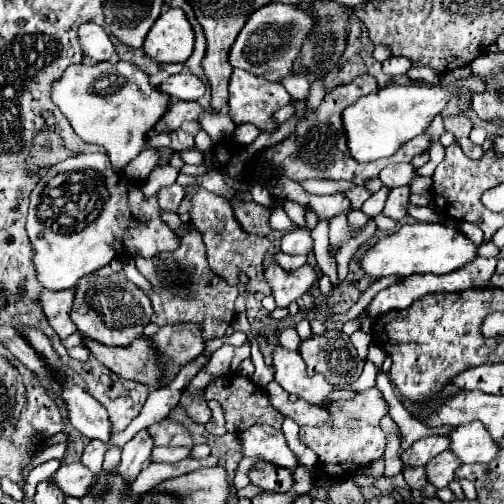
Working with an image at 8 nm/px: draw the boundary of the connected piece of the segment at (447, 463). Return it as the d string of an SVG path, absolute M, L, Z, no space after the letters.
M444 451L442 455L436 455L430 463L426 463L426 479L428 483L432 483L436 489L448 487L448 483L454 479L454 471L460 467L462 463L458 459L454 459L454 455L450 451Z

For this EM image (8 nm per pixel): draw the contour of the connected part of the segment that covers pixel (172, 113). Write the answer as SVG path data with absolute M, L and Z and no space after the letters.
M172 101L168 105L168 111L166 115L162 115L160 123L154 125L154 129L158 133L162 131L174 131L174 129L180 129L180 125L184 121L194 121L194 119L200 119L202 115L202 107L194 101Z

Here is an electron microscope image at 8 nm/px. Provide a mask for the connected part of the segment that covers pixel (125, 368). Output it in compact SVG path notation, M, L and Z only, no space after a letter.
M84 337L84 345L102 365L106 365L116 375L144 383L152 389L162 387L162 371L156 365L154 349L150 349L144 337L134 339L130 347L106 347L104 343L98 343L88 337Z

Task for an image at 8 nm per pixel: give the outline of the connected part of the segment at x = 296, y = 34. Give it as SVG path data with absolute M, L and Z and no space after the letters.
M268 3L250 15L246 27L238 33L234 47L230 49L230 65L240 67L252 75L264 77L268 81L280 81L286 75L292 75L292 61L298 57L302 41L314 29L314 17L298 7L284 3Z

